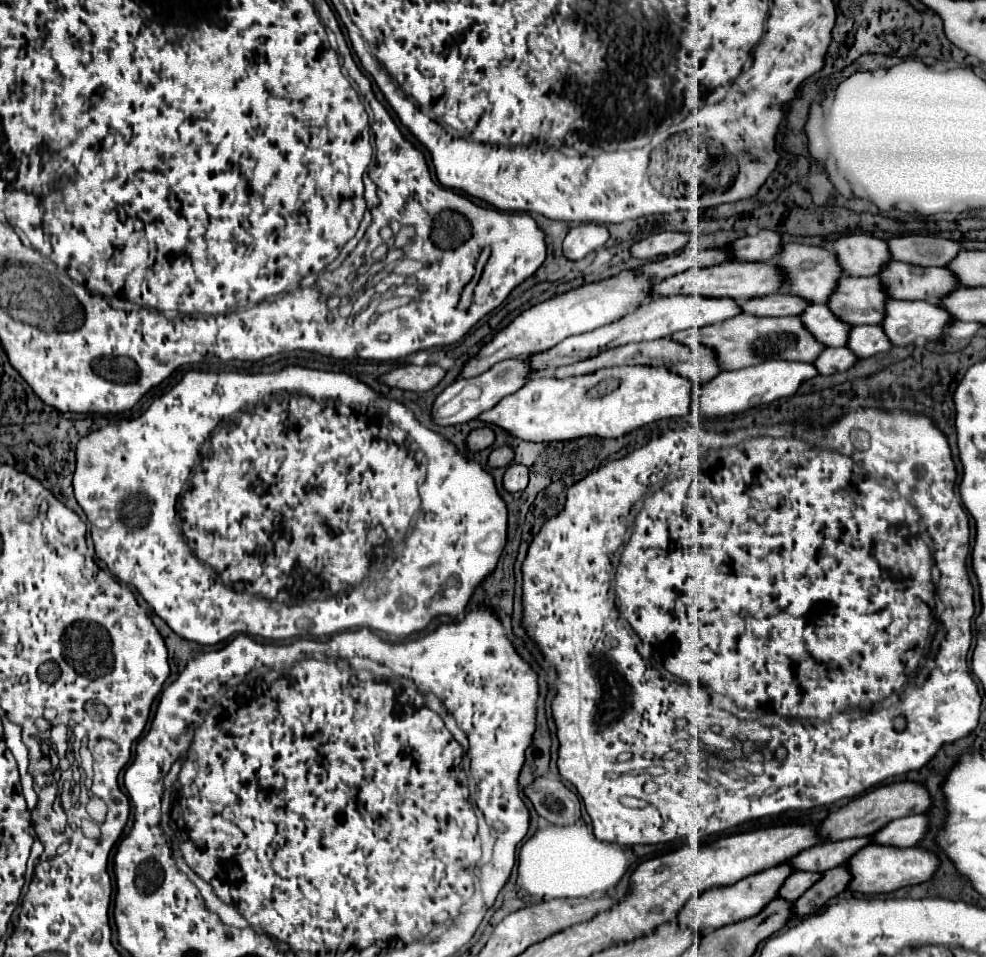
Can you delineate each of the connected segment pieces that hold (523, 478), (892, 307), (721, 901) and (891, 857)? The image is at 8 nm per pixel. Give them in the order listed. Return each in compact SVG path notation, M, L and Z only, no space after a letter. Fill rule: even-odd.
M515 463L507 467L505 477L503 477L503 487L515 493L515 491L523 491L527 487L527 481L529 481L529 469L525 465Z
M889 299L885 311L887 315L881 327L897 347L907 347L919 337L929 343L939 343L945 329L953 323L953 317L945 307L929 301Z
M781 863L777 867L771 869L763 869L759 873L753 873L741 881L737 881L735 885L725 885L725 887L713 887L703 891L701 895L693 897L679 913L679 923L689 925L697 931L709 933L715 931L723 925L729 925L733 921L741 921L745 917L753 917L753 913L759 913L773 897L779 895L779 889L783 887L785 879L793 873L795 869L789 863Z
M867 845L861 853L849 859L849 869L853 869L853 881L849 889L859 893L891 893L907 885L919 885L929 881L939 869L941 861L937 853L921 847L891 847L891 845Z

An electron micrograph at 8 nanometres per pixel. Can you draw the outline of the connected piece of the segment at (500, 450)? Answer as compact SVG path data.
M497 447L489 455L489 467L507 467L515 459L515 451L511 447Z

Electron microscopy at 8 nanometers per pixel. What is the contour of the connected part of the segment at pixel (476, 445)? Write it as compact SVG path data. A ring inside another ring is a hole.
M479 427L479 429L473 429L467 437L467 445L471 451L481 451L485 447L491 447L495 443L495 433L493 429L489 427Z

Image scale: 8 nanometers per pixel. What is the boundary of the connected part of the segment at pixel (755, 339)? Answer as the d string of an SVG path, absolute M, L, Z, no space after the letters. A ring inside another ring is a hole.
M741 315L741 317L733 317L733 321L723 321L721 325L709 325L701 329L687 329L681 333L673 333L671 339L691 347L715 349L723 369L741 369L769 359L813 363L825 351L825 343L817 341L817 337L803 325L801 317Z

